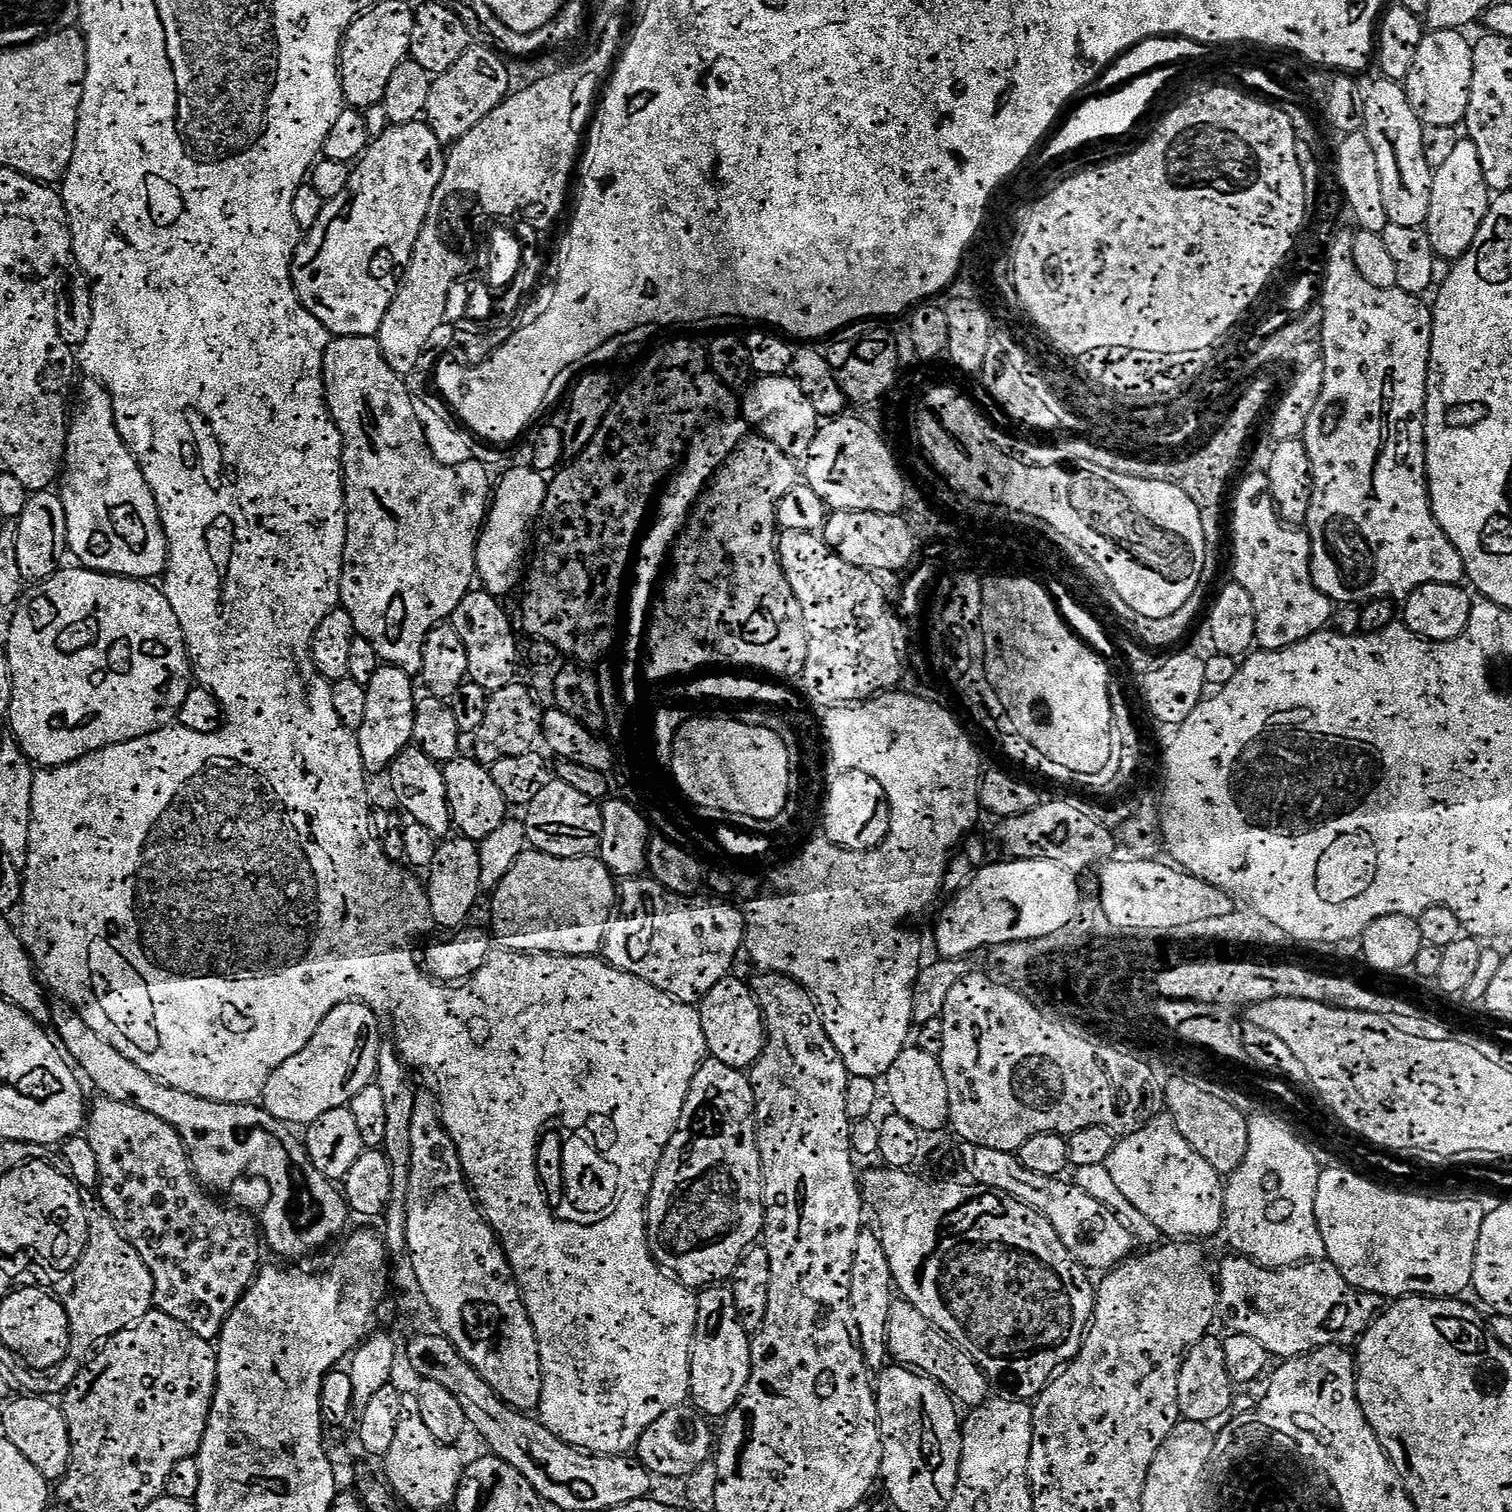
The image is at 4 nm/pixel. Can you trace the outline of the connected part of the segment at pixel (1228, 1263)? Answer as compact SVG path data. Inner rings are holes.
M1228 1254L1228 1257L1220 1264L1216 1301L1219 1323L1224 1323L1233 1333L1256 1338L1258 1342L1262 1342L1269 1357L1280 1356L1281 1361L1295 1356L1305 1356L1307 1352L1313 1352L1316 1348L1325 1348L1331 1344L1355 1345L1381 1311L1381 1297L1372 1292L1362 1292L1359 1288L1352 1288L1350 1282L1342 1278L1338 1266L1334 1266L1327 1258L1305 1260L1304 1263L1295 1264L1289 1268L1264 1268L1246 1256Z

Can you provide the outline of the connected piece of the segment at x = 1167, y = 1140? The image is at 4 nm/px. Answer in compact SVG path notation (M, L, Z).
M1167 1114L1156 1116L1153 1120L1145 1119L1137 1132L1129 1131L1128 1137L1121 1139L1110 1154L1106 1165L1110 1178L1114 1178L1114 1186L1120 1196L1134 1206L1159 1230L1164 1238L1200 1238L1196 1236L1212 1236L1219 1233L1224 1226L1224 1185L1222 1174L1202 1158L1182 1138L1178 1126Z

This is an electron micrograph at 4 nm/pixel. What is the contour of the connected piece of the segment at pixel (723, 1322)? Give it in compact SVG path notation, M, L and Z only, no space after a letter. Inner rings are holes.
M713 1286L697 1295L698 1318L691 1348L691 1390L693 1407L711 1419L721 1419L734 1408L752 1373L750 1334L738 1318L737 1306L729 1287Z

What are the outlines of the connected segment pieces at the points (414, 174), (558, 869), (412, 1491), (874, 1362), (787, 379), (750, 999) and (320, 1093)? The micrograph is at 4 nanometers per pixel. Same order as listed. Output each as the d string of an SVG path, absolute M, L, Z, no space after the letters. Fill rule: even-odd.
M413 122L410 124L392 124L388 129L374 139L364 149L362 155L355 161L352 168L352 176L346 182L346 190L338 198L327 201L323 205L324 209L320 212L320 217L312 224L312 229L307 229L306 235L301 239L297 246L296 256L292 262L292 285L296 289L300 304L306 311L314 316L329 329L333 337L337 336L376 336L382 326L382 318L386 318L386 310L390 302L395 298L396 291L400 288L400 282L404 275L405 268L408 267L412 251L416 245L418 234L424 225L426 210L430 210L430 198L434 198L434 190L438 190L438 182L442 182L444 173L444 162L446 159L445 149L440 140L434 134L434 130L426 122Z
M525 850L520 853L520 857L514 862L514 866L510 870L510 874L506 874L506 878L502 878L502 882L491 893L492 896L492 928L496 931L496 936L501 940L505 949L513 952L522 952L525 954L551 954L554 956L596 956L599 948L606 944L606 937L610 932L610 921L613 919L612 907L617 907L618 892L616 896L616 884L612 881L614 876L613 869L608 868L595 855L579 856L573 860L566 858L558 858L551 856L545 852L537 852L535 850Z
M408 1394L404 1396L402 1402L398 1434L394 1434L394 1446L390 1446L388 1455L383 1457L382 1467L392 1485L392 1491L404 1504L406 1502L412 1508L444 1508L447 1504L449 1507L456 1499L460 1477L463 1476L466 1467L466 1460L460 1457L460 1450L459 1447L451 1444L438 1442L438 1438L434 1438L434 1434L430 1434L426 1422L422 1422L422 1414L418 1410L418 1398L414 1394Z
M861 1231L858 1246L854 1246L854 1266L850 1270L850 1306L860 1352L864 1356L864 1364L872 1374L879 1373L890 1360L888 1323L893 1303L894 1285L886 1250L875 1231Z
M788 374L762 376L755 382L747 385L743 393L745 396L742 396L742 411L745 420L760 435L774 442L774 446L785 450L808 449L818 431L818 417L807 391L804 391L797 379Z
M735 978L723 980L714 986L714 990L710 990L710 994L704 996L698 1007L702 1018L702 1034L706 1034L711 1059L731 1068L751 1069L756 1059L764 1053L766 1039L764 1016L751 987Z
M363 1002L334 1006L318 1026L314 1038L294 1058L286 1058L264 1087L262 1106L285 1126L312 1124L326 1110L338 1110L351 1105L352 1100L376 1078L380 1037L377 1009Z

